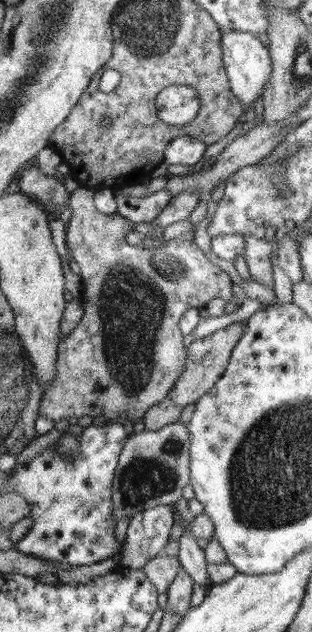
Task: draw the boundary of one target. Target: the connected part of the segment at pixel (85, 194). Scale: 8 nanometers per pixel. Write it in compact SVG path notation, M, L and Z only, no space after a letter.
M81 185L71 186L71 195L67 205L71 208L71 218L66 223L66 244L71 257L78 263L81 280L84 285L84 289L80 295L80 300L83 303L83 317L78 326L74 327L68 336L63 336L60 344L58 344L58 360L56 360L56 376L54 376L54 382L48 386L48 390L44 392L44 396L41 397L39 405L39 415L50 419L54 422L58 420L70 419L76 417L78 420L81 417L89 416L97 418L104 416L110 424L121 424L125 420L131 421L133 424L140 422L144 414L148 411L148 408L160 404L164 398L168 396L168 392L172 390L172 386L176 384L176 380L182 376L184 372L184 366L186 366L186 358L188 358L187 348L183 344L183 334L180 332L178 326L179 320L182 318L184 312L190 308L205 308L207 302L210 302L214 296L220 296L222 300L226 302L231 301L235 295L232 292L232 280L227 273L222 271L218 265L214 265L206 258L202 249L198 247L194 242L189 240L176 240L171 239L164 245L157 242L154 246L148 245L131 245L126 241L126 233L133 230L133 226L129 224L130 220L119 215L117 212L113 215L106 215L96 210L95 203L93 202L93 196L95 188L82 187Z

